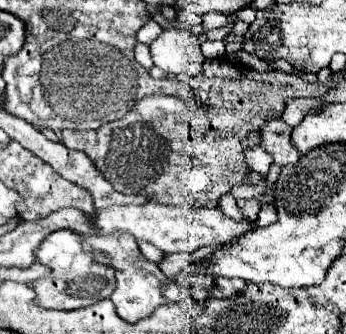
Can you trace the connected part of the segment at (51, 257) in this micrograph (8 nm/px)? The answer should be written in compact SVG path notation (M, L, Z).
M61 229L45 237L37 247L37 261L51 269L49 277L37 279L31 283L33 291L37 293L35 303L43 309L61 309L73 311L87 305L93 305L101 299L107 299L115 289L115 271L97 263L91 255L81 249L81 235Z

